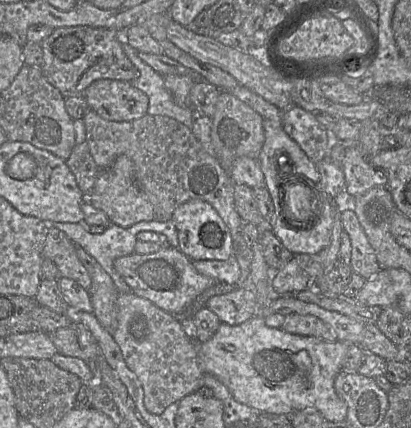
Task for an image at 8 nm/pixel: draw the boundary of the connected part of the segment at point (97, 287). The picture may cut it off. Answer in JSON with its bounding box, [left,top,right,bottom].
[76,245,120,335]

